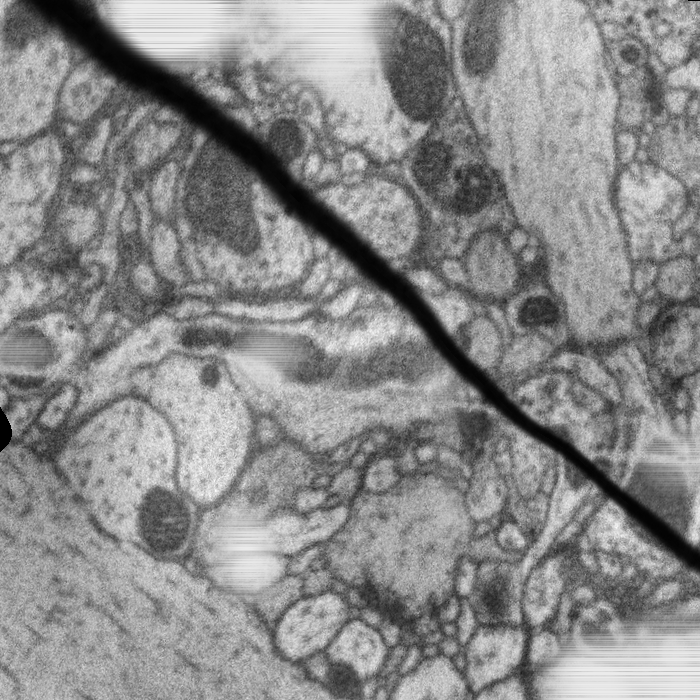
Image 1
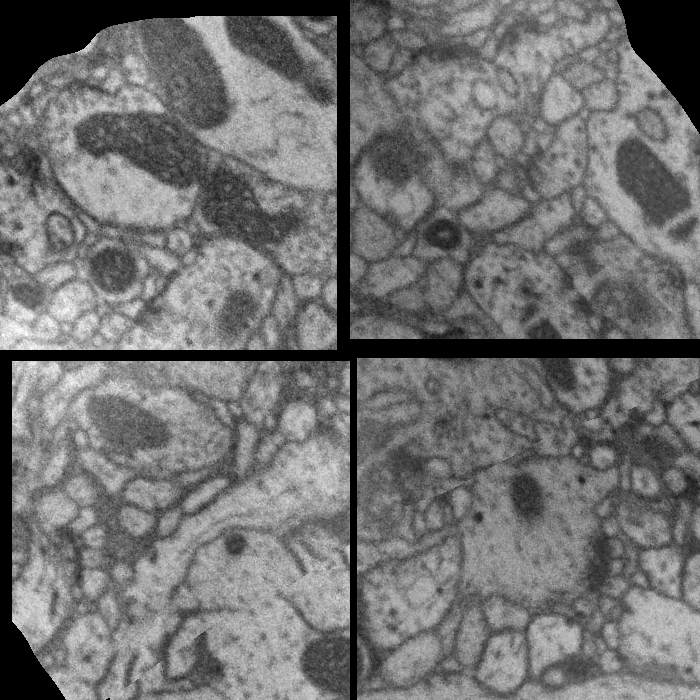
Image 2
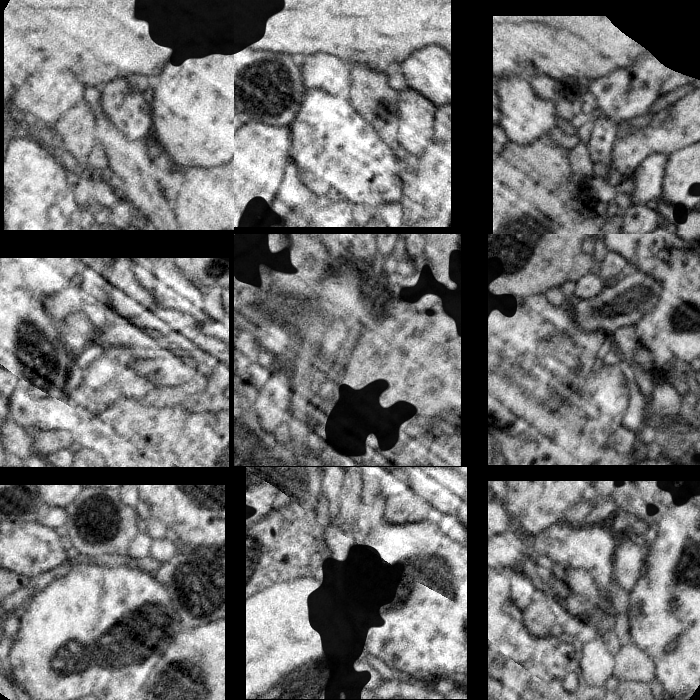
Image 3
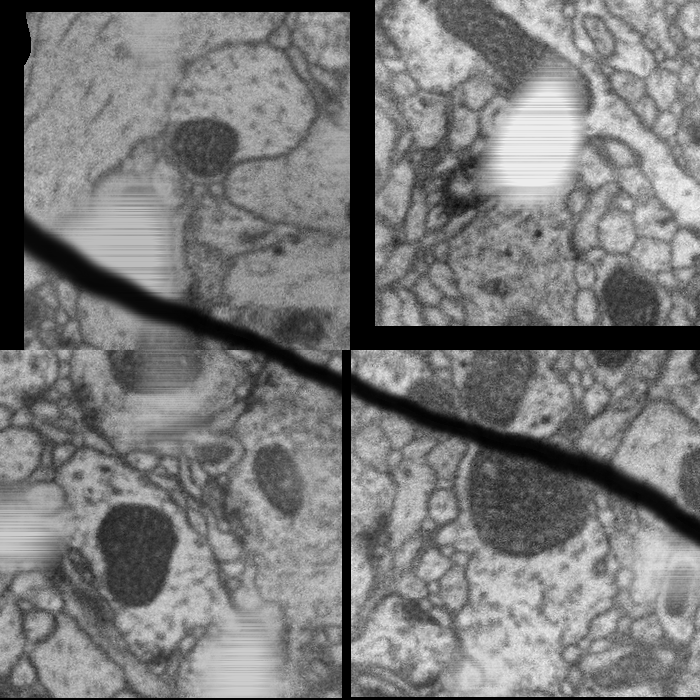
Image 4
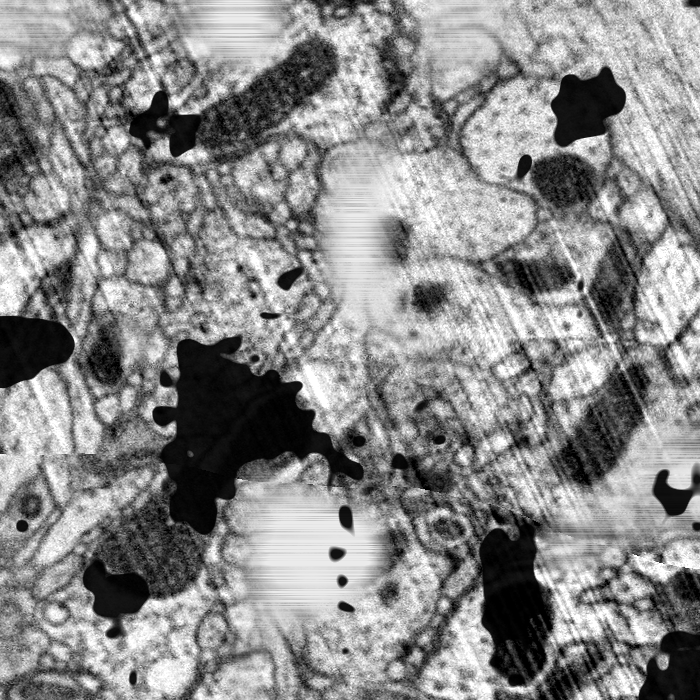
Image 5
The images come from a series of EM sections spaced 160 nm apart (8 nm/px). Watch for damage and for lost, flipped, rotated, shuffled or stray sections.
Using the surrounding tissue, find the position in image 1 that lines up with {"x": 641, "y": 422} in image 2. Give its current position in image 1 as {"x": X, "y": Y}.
{"x": 566, "y": 539}

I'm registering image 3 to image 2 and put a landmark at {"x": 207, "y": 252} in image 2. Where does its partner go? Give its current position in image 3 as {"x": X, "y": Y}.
{"x": 185, "y": 531}

